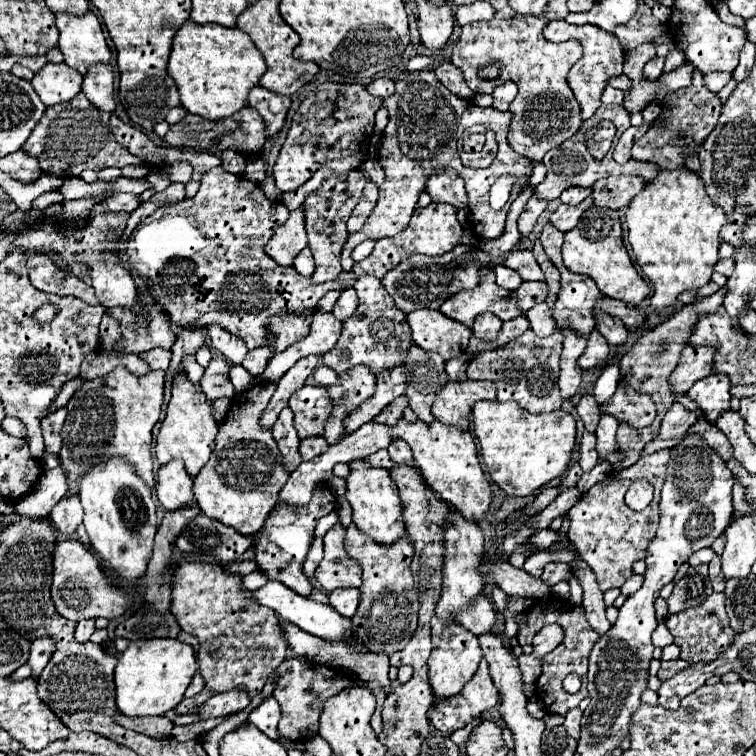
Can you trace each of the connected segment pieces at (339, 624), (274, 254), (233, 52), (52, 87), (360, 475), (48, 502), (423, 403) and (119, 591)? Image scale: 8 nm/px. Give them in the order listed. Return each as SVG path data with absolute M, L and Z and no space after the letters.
M268 581L264 587L260 587L258 591L252 593L252 599L260 605L266 605L270 609L274 609L284 621L298 625L302 631L312 633L314 637L320 637L324 641L348 641L348 637L354 637L354 629L352 629L352 621L348 617L340 617L340 613L336 613L330 605L324 603L316 603L308 597L302 597L298 593L294 593L292 589L288 589L286 585L278 583L278 581Z
M304 209L290 211L290 217L284 225L276 229L272 239L266 245L266 253L284 267L294 265L296 255L306 247L306 227L304 227Z
M186 21L174 37L168 73L174 79L180 103L188 113L204 119L224 119L246 105L248 91L258 85L260 77L266 73L266 61L250 37L236 27Z
M46 63L34 75L32 87L36 89L44 105L56 105L62 101L70 101L74 95L80 93L82 75L66 63Z
M356 459L350 463L350 475L346 477L346 499L352 505L352 521L358 525L358 529L366 535L370 535L380 545L390 545L398 537L406 535L404 519L402 519L402 501L398 497L398 489L394 481L390 479L390 473L386 469L368 467L368 463Z
M56 467L44 471L30 495L16 503L16 513L24 517L48 517L50 509L56 505L56 497L64 497L68 491L68 475L64 469Z
M410 343L404 371L408 381L408 389L404 395L408 397L412 411L424 423L432 423L434 415L430 413L430 403L448 381L448 375L444 371L444 359L436 357L436 353L424 353L424 349Z
M68 539L56 543L54 551L54 581L52 581L52 599L56 605L56 611L70 619L70 621L82 621L82 619L118 619L126 613L126 609L134 603L134 595L128 589L116 587L102 571L98 557L80 541Z

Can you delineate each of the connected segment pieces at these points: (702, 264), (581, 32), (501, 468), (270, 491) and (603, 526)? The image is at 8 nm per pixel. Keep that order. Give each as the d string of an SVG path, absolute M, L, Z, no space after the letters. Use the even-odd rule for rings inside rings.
M688 167L660 169L660 175L646 183L644 191L630 201L626 209L628 241L636 263L654 287L650 297L654 309L676 307L682 291L700 289L710 281L718 261L720 229L724 223L724 211L710 201L702 177Z
M550 21L544 29L544 37L548 41L568 41L568 39L578 39L584 47L584 57L574 63L574 67L568 73L568 83L582 107L582 119L590 119L596 109L600 107L600 97L602 91L608 87L608 81L612 77L618 77L622 73L622 65L624 65L624 49L620 45L620 41L616 37L612 37L612 33L602 31L600 27L594 25L568 25L566 21Z
M476 401L472 407L472 425L490 479L512 497L532 495L560 477L568 469L576 445L576 421L560 409L532 415L516 403Z
M260 381L252 389L232 399L232 407L216 435L212 457L194 479L194 497L202 513L228 527L234 527L240 535L254 535L260 531L268 513L278 501L280 489L288 481L282 455L272 439L272 431L262 429L258 423L274 389L276 383Z
M656 451L652 455L640 457L636 465L622 469L622 473L608 475L602 483L596 483L568 511L570 519L568 539L574 543L580 557L594 571L602 591L622 587L622 583L632 575L632 563L636 559L644 559L648 543L656 537L660 521L658 501L660 501L660 489L666 479L668 461L670 461L670 451ZM642 477L646 477L654 485L654 499L644 511L634 511L624 503L624 493L628 491L630 483Z

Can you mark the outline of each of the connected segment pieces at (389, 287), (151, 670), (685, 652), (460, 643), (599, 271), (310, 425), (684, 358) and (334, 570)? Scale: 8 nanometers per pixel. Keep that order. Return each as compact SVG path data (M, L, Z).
M456 245L456 249L444 255L436 255L436 257L412 255L400 261L400 265L392 267L382 277L382 285L404 313L410 313L420 307L438 309L448 297L452 297L460 289L474 289L478 285L478 273L480 273L478 267L482 263L490 263L490 255L486 251L476 249L476 247Z
M178 639L130 641L128 649L118 653L118 663L114 669L118 711L128 717L164 715L172 711L184 699L184 691L190 685L196 669L194 649L180 643Z
M712 593L698 607L690 607L684 613L668 615L666 627L674 635L674 643L680 647L680 659L684 659L688 663L698 663L698 661L708 663L708 661L714 661L716 657L720 657L720 653L724 653L732 645L736 633L728 625L724 601L726 601L724 593Z
M434 617L432 619L432 645L434 647L428 659L428 677L430 677L434 697L444 699L444 697L460 693L460 689L476 673L478 663L482 659L478 637L456 621L438 621L438 617Z
M600 207L588 209L578 221L578 225L566 233L564 245L562 245L562 257L564 257L564 265L572 273L582 273L594 279L594 283L598 285L604 297L612 297L612 299L624 301L630 307L638 307L650 295L650 287L638 275L638 271L634 269L626 253L626 247L622 241L620 217L616 211L600 209Z
M308 385L308 399L290 399L288 407L294 413L298 437L306 439L324 433L324 421L332 411L332 399L324 387Z
M686 345L682 349L682 355L680 355L680 361L678 361L676 369L672 371L672 375L668 379L672 393L674 395L682 395L696 381L708 377L710 371L712 371L712 357L714 357L714 349L712 347Z
M336 523L324 537L324 559L316 569L316 581L326 593L332 593L338 587L360 587L362 569L358 561L352 561L344 549L342 523Z

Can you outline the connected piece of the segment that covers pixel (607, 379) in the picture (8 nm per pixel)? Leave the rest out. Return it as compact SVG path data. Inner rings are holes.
M612 361L612 363L602 371L602 375L598 377L598 381L596 381L596 385L594 385L594 397L596 397L596 401L598 401L598 403L608 401L608 397L614 395L618 381L620 381L620 363L618 363L618 361Z

